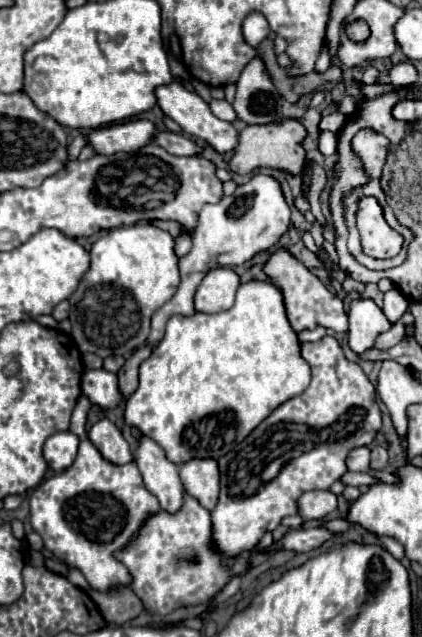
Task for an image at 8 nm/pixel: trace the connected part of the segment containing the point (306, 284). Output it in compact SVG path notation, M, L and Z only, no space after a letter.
M277 248L269 260L263 266L265 276L281 290L283 294L283 302L285 302L285 310L287 310L287 318L289 324L295 332L299 330L313 330L317 326L331 326L333 314L331 314L331 300L333 294L327 290L327 286L309 270L303 266L301 260L297 260L287 248Z

